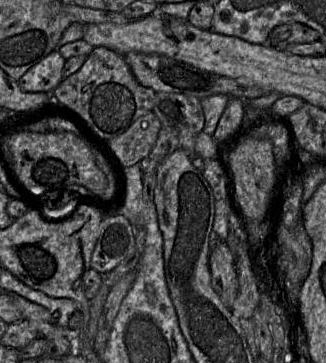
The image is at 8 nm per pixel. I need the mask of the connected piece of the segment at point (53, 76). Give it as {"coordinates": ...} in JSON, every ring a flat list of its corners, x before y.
{"coordinates":[[54,50,27,70,18,85,26,92,51,93,63,81,65,62,64,57]]}

